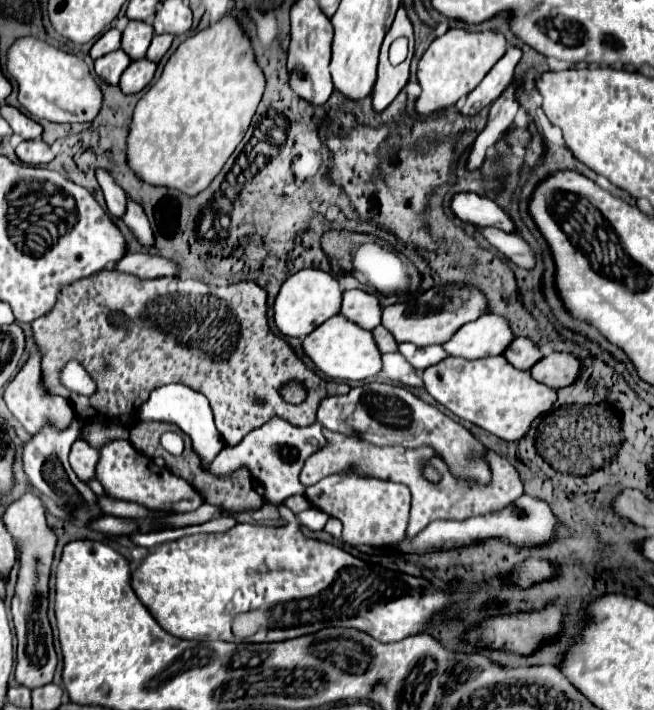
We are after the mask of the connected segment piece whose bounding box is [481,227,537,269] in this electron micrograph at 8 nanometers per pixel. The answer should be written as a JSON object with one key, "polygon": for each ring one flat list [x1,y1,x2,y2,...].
{"polygon":[[485,227,481,229,481,233,487,237,487,241,501,253,505,255,511,263,525,267,525,269,533,269,535,267,535,253,529,247,527,241,523,241,519,235,513,233,505,233,501,229,495,227]]}

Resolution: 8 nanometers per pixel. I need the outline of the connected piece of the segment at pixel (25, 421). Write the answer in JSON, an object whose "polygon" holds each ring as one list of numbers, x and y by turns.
{"polygon":[[33,349,27,363,19,369,19,373,7,383,5,387,5,393,3,393,3,399,9,407,9,411,15,415,15,419,23,425,25,429,28,429,29,432,34,435,38,433,44,426,45,421,55,421,57,425,67,425,71,423,73,419,73,409,69,407,69,403,63,399,63,397,47,397,41,389,41,351,39,349]]}

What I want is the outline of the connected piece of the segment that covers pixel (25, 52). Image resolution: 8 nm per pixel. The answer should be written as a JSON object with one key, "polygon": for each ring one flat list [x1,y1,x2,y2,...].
{"polygon":[[33,37,15,41,7,55,7,73,17,81,19,103,31,117,55,123,91,123,103,107,103,91,87,63,45,41]]}

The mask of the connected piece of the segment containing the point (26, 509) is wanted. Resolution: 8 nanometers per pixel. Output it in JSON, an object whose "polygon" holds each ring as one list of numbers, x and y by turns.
{"polygon":[[25,493,19,501,15,501,7,513,3,515,5,527,13,535,13,539,21,547,21,569,17,577,15,597,13,597,13,623,17,629,17,667,15,667,15,679,19,685,27,689,37,689,47,683,51,683,55,665,57,665,57,653,53,647,53,633,51,625,47,621,47,591,49,591,49,569,53,563,53,551,57,537,47,527,45,521,45,505,39,497,33,493]]}

